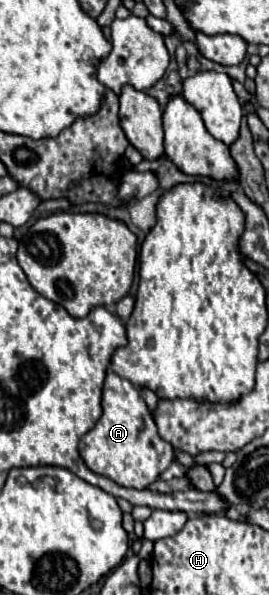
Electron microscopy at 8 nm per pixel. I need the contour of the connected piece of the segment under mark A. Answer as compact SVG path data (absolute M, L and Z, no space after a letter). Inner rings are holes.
M108 372L104 380L102 410L104 412L96 426L80 440L82 460L92 472L114 480L118 486L146 490L170 466L174 448L160 438L156 422L136 386L114 372Z

